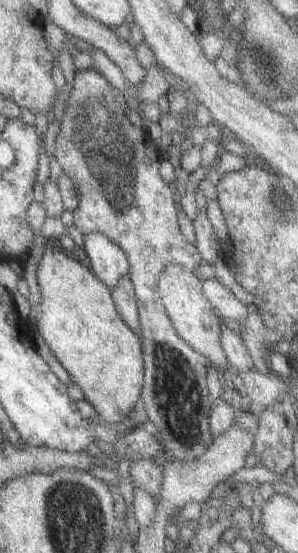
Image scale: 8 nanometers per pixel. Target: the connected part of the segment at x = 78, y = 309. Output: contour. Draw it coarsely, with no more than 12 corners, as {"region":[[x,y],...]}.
{"region":[[48,243],[40,335],[103,423],[142,388],[142,347],[110,291]]}

